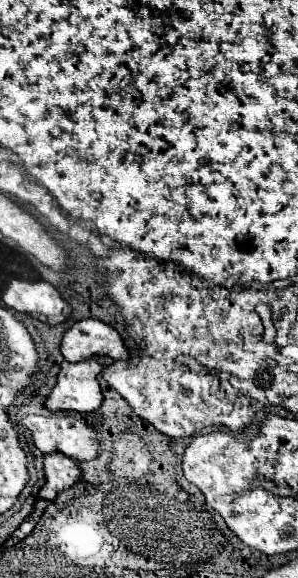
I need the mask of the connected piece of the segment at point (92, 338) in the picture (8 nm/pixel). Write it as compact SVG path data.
M80 319L76 325L64 331L60 351L70 363L78 363L92 355L108 355L112 359L128 357L128 349L124 347L116 329L98 319Z

